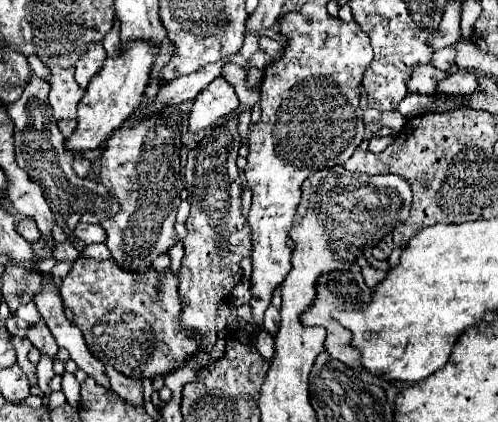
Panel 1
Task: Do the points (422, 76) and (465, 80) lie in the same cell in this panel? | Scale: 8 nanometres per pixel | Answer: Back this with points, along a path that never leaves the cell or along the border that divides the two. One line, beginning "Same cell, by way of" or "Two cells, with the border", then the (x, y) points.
Two cells, with the border (436, 92), (438, 84), (443, 79), (446, 79), (450, 74), (456, 72), (457, 69)

